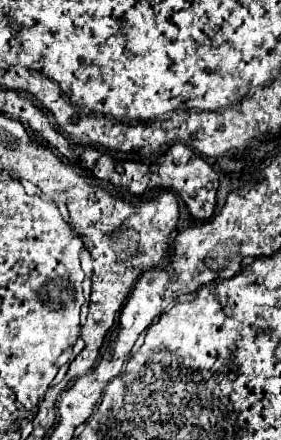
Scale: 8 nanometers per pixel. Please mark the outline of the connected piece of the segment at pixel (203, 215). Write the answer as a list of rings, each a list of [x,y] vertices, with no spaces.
[[[181,143],[173,145],[157,163],[143,165],[135,161],[125,161],[123,173],[117,169],[117,165],[113,165],[113,171],[109,173],[111,173],[109,183],[113,183],[117,189],[127,189],[133,195],[143,195],[145,189],[153,191],[155,187],[177,193],[185,201],[185,205],[189,207],[195,219],[209,219],[215,211],[215,195],[217,195],[217,185],[219,185],[217,173],[209,167],[209,163],[205,163],[199,155],[195,155],[195,151],[189,151],[189,147]]]

